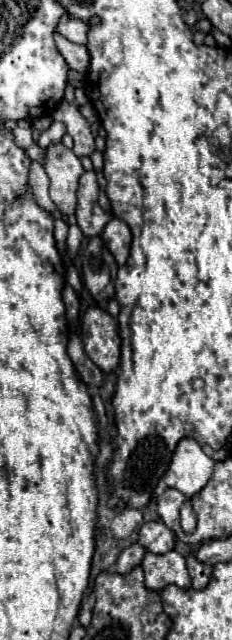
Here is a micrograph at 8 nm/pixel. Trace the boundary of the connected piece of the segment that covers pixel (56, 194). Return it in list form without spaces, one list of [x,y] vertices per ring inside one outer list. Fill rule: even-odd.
[[[65,145],[47,147],[45,171],[49,175],[49,195],[63,215],[73,215],[77,207],[77,185],[83,173],[79,157]]]

